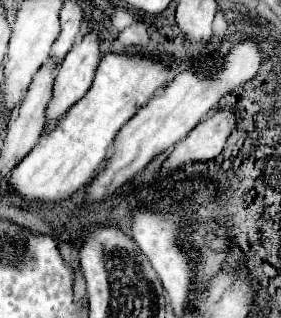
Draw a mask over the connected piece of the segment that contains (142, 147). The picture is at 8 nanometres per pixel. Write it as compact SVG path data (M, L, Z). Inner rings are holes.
M245 37L231 45L229 53L223 57L223 63L213 73L203 73L193 69L177 73L175 79L171 79L153 99L149 99L149 103L141 107L137 115L129 119L129 123L121 129L117 141L109 149L105 167L93 177L87 189L87 199L101 201L113 195L119 187L123 187L137 173L141 173L153 157L159 157L175 143L185 139L185 135L189 135L189 131L193 131L193 127L197 127L201 119L205 119L213 109L217 109L219 101L225 95L233 93L235 89L243 87L247 81L257 77L261 69L261 61L263 55L259 51L259 43Z

